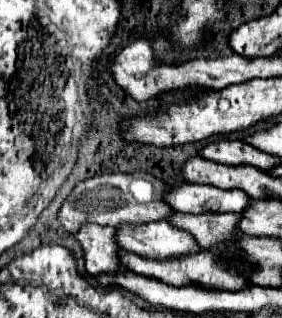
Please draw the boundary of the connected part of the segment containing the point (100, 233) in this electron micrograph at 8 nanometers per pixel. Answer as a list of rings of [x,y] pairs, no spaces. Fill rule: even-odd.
[[[86,223],[74,233],[74,239],[84,249],[84,267],[88,275],[100,275],[122,269],[118,261],[120,249],[112,239],[114,233],[114,227],[98,227],[94,223]]]

